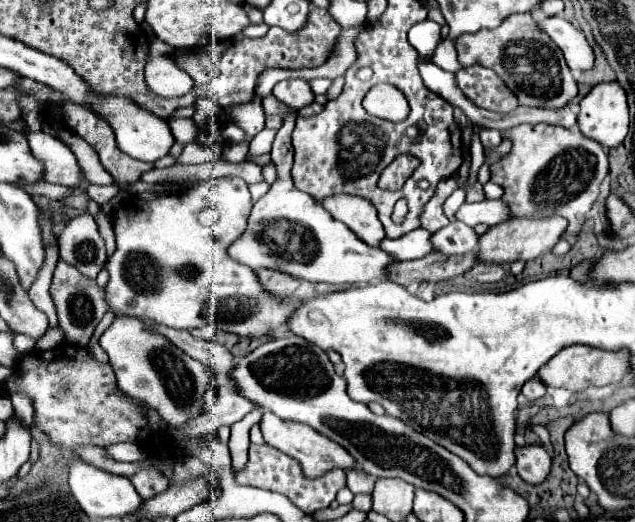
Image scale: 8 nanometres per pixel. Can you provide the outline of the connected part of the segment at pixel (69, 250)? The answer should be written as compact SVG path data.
M92 215L74 217L58 235L60 259L76 267L84 277L96 279L106 263L104 239L98 233Z

